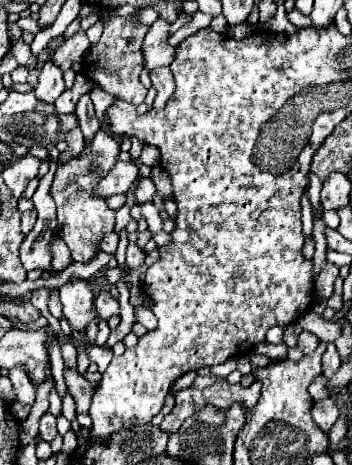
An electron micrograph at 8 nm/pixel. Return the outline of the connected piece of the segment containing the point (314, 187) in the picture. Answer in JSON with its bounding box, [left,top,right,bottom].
[308,172,322,214]

